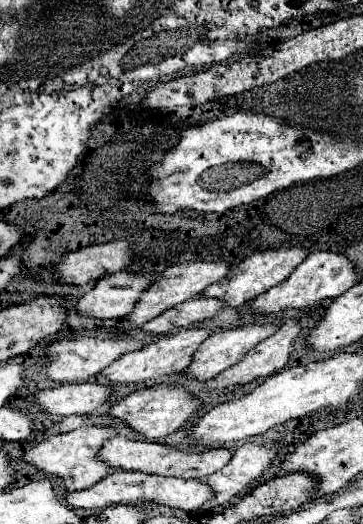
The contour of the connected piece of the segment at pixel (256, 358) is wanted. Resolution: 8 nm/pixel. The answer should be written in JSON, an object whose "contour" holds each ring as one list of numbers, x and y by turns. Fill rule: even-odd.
{"contour":[[289,319,273,337,261,341,251,353,247,353,247,357,243,357,243,361,233,365,233,369,225,369,215,379,207,381,207,389,227,389,229,385,251,383,259,377,269,377,281,371,287,365,299,335,299,319]]}

